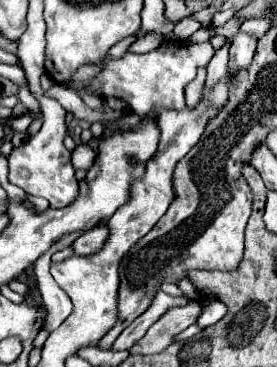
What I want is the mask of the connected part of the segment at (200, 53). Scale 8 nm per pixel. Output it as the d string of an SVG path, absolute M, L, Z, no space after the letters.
M176 42L170 46L161 45L156 50L145 54L126 53L118 60L106 60L104 62L104 70L100 72L100 76L92 82L90 90L102 98L122 98L126 104L130 104L128 108L134 114L146 114L152 108L184 108L184 86L188 82L192 82L196 78L196 68L198 66L206 66L210 62L210 56L214 54L214 48L210 42L204 44L184 44L184 42Z

